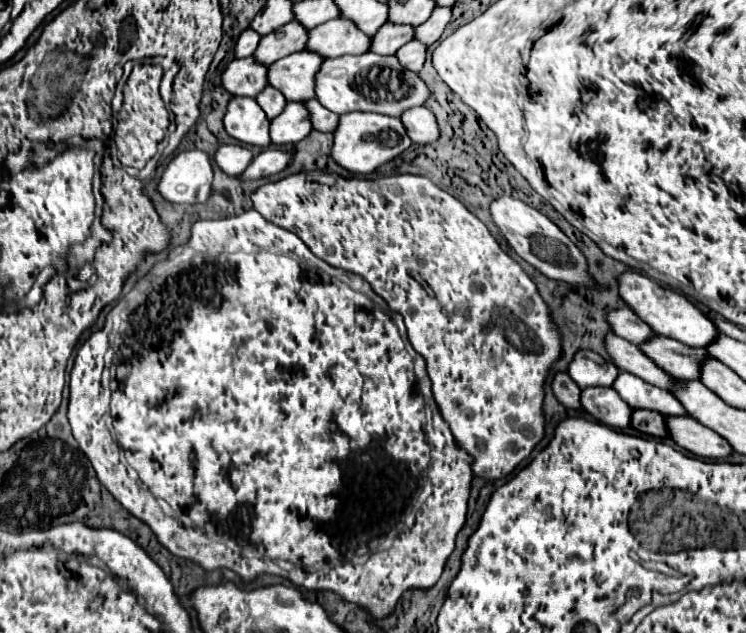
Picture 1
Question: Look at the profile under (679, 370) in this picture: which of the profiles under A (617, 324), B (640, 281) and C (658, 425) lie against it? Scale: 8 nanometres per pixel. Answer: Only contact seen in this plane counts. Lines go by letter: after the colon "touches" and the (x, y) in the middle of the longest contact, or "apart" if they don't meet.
A: touches (648, 340)
B: touches (681, 342)
C: apart

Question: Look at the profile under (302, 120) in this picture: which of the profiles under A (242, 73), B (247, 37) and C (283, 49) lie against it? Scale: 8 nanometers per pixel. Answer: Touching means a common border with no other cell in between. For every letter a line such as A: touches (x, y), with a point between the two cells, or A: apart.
A: apart
B: apart
C: apart

